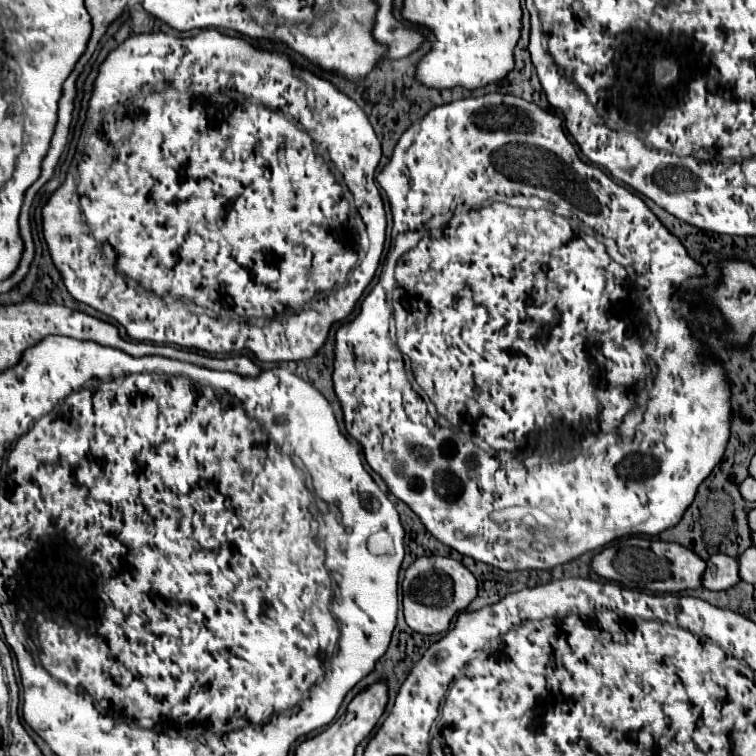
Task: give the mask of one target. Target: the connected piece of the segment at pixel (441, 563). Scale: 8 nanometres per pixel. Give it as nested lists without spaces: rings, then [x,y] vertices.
[[[420,556],[416,558],[402,582],[402,604],[406,624],[418,634],[440,634],[450,628],[452,618],[466,610],[466,606],[476,598],[478,582],[472,572],[454,558],[444,556]]]

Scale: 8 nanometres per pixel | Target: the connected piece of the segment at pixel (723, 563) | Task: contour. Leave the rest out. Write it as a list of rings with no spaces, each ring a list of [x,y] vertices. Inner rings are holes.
[[[714,554],[708,560],[708,568],[704,572],[704,588],[708,590],[726,590],[740,582],[738,560],[726,554]]]

